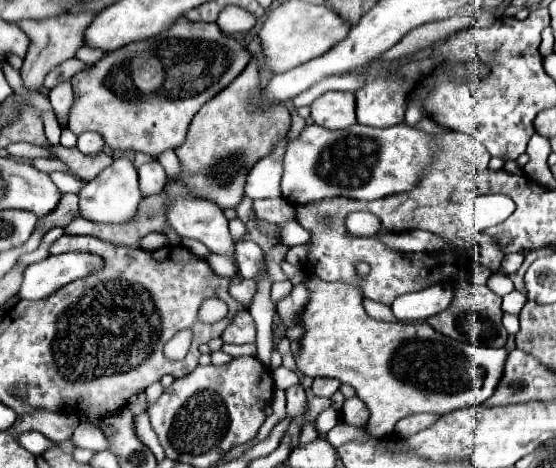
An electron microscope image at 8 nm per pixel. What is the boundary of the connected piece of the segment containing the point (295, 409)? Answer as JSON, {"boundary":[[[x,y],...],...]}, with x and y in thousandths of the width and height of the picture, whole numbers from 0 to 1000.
{"boundary":[[[545,821],[523,825],[513,833],[516,842],[516,889],[538,889],[549,885],[549,829]]]}

